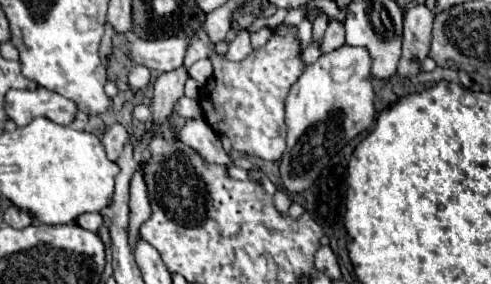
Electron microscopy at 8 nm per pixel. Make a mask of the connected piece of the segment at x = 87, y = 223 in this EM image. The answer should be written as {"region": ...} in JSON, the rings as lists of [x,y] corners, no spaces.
{"region":[[[81,214],[75,222],[77,222],[81,228],[89,230],[89,232],[97,232],[103,220],[101,220],[101,214]]]}

